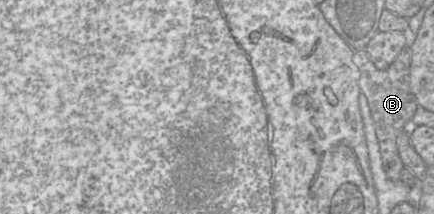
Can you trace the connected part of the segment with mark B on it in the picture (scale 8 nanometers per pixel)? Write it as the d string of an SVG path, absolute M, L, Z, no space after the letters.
M402 48L395 60L384 70L375 67L369 59L366 49L354 51L352 61L359 70L359 88L365 95L370 108L386 177L391 181L401 180L404 165L398 153L397 139L418 107L410 89L411 48Z

